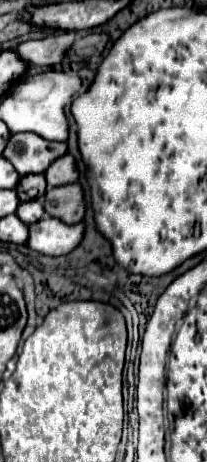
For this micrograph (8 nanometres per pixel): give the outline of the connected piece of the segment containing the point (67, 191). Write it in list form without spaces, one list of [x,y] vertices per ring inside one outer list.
[[[63,185],[47,189],[45,193],[45,211],[51,217],[57,217],[69,225],[79,223],[85,215],[85,193],[81,185]]]

